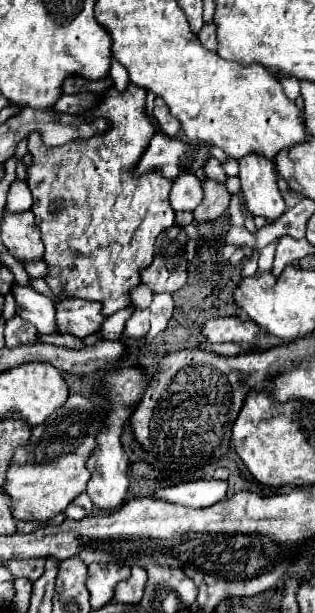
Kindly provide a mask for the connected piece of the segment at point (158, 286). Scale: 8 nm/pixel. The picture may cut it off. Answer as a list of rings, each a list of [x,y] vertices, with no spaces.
[[[181,226],[163,230],[155,244],[153,262],[141,270],[141,282],[153,292],[175,292],[187,282],[187,232]]]

